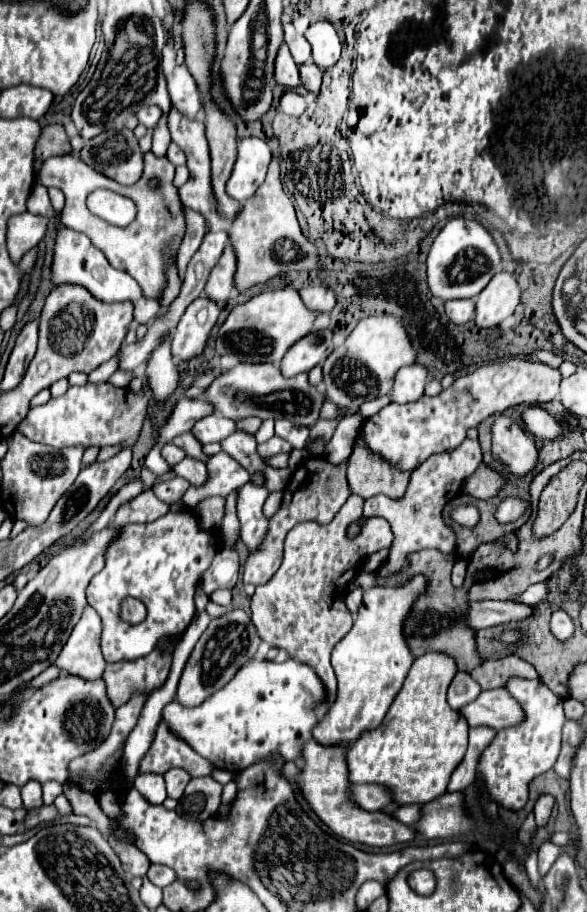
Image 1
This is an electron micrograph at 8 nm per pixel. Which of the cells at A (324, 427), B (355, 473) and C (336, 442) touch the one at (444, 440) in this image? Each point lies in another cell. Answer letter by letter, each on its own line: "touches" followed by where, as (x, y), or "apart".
A: apart
B: touches (381, 459)
C: touches (359, 429)

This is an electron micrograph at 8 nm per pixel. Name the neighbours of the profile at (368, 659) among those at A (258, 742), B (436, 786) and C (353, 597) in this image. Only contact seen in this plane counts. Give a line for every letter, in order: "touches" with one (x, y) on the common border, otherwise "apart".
A: touches (320, 720)
B: touches (389, 707)
C: touches (361, 602)

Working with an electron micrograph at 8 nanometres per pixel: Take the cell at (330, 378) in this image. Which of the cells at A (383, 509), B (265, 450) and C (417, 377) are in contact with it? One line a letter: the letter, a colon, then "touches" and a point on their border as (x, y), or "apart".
A: apart
B: apart
C: touches (394, 375)

